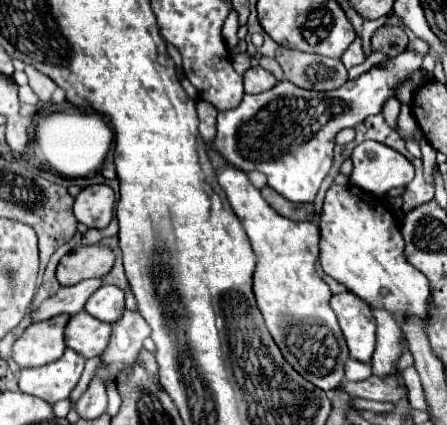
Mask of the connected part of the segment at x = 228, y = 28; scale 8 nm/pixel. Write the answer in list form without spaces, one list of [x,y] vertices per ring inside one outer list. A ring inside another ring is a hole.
[[[232,10],[230,16],[226,18],[224,22],[224,28],[222,28],[222,36],[228,44],[228,48],[234,48],[238,44],[238,38],[236,38],[236,30],[238,30],[238,18],[236,18],[236,12]]]

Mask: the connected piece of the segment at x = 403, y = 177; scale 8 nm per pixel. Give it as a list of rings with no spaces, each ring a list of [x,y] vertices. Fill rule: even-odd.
[[[362,142],[352,152],[354,172],[350,184],[382,198],[390,188],[406,186],[414,178],[414,166],[396,150],[378,142]]]

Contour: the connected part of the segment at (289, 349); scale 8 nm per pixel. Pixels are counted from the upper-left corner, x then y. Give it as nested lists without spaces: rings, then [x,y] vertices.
[[[226,166],[216,170],[218,184],[224,188],[228,202],[242,222],[252,248],[258,256],[254,272],[254,294],[264,322],[282,350],[284,358],[322,390],[334,390],[344,380],[344,364],[350,358],[344,334],[330,308],[332,292],[316,274],[320,230],[312,222],[292,222],[266,204],[260,190],[250,184],[242,170]]]

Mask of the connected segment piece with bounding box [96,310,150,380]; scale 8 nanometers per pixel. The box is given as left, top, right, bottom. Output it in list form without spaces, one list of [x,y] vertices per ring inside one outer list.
[[[126,310],[124,316],[112,324],[112,338],[104,350],[104,366],[96,370],[102,380],[116,378],[118,372],[126,370],[138,356],[144,338],[150,336],[150,326],[142,320],[140,312]]]

